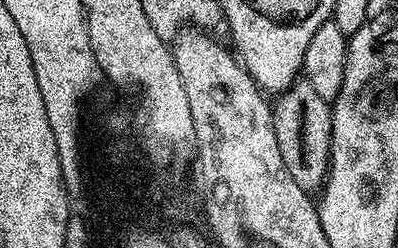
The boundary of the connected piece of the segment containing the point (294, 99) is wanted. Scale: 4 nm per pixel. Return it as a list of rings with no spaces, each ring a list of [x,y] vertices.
[[[299,80],[277,95],[272,113],[276,144],[280,144],[280,156],[284,159],[284,168],[288,168],[288,176],[304,191],[321,191],[330,173],[331,103],[319,96],[312,84]]]

